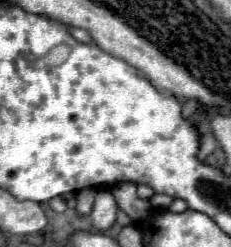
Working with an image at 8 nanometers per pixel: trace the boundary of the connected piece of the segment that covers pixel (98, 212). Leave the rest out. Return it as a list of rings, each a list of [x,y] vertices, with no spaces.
[[[100,191],[96,195],[96,201],[94,201],[94,207],[90,213],[92,225],[98,231],[108,231],[116,221],[116,213],[118,213],[118,205],[114,201],[114,195],[110,191]]]

